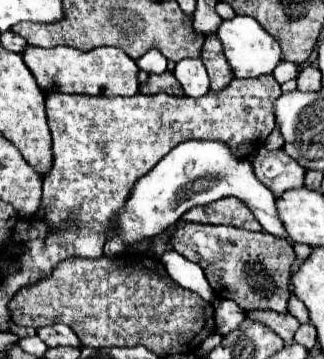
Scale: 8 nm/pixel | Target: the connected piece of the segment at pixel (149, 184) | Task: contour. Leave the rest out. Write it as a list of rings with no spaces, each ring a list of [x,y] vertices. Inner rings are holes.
[[[189,140],[173,148],[149,174],[137,180],[127,198],[125,212],[121,212],[117,218],[115,232],[127,244],[139,242],[143,238],[153,238],[161,234],[169,224],[177,222],[193,206],[205,206],[225,196],[243,200],[265,232],[281,238],[287,236],[279,214],[273,214],[273,194],[255,178],[251,164],[247,160],[233,158],[223,142],[203,140]]]

